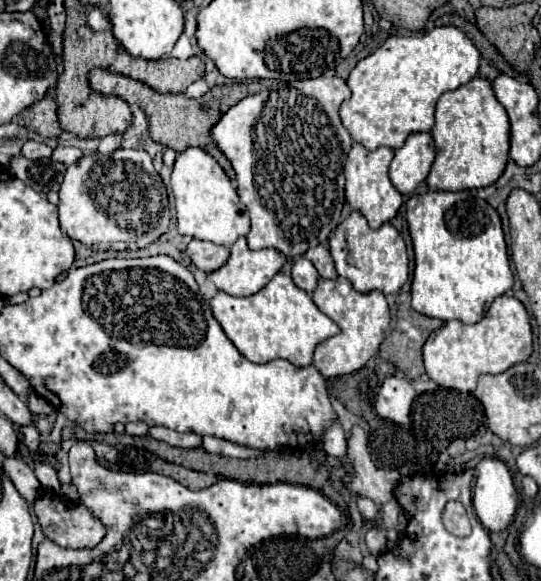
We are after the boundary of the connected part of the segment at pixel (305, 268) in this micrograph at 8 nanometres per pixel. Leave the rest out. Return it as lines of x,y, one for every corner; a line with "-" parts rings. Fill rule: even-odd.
303,255
293,259
291,277
293,277
293,283
295,283
301,291
305,291
307,295
311,295
311,293
315,291
317,281
319,281
317,269
315,269
315,267
313,267
313,263
311,263
309,259
305,259

